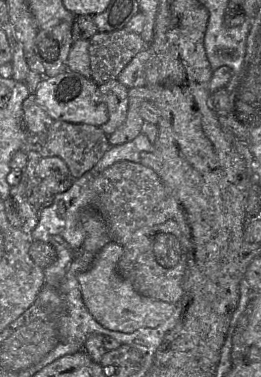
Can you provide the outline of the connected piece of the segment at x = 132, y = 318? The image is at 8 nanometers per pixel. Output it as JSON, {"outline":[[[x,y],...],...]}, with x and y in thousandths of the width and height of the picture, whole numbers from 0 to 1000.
{"outline":[[[421,637],[368,674],[341,714],[299,727],[295,737],[322,806],[379,859],[418,875],[510,883],[628,854],[663,833],[674,809],[533,780],[494,745],[464,735],[448,703],[471,668],[475,653]]]}

